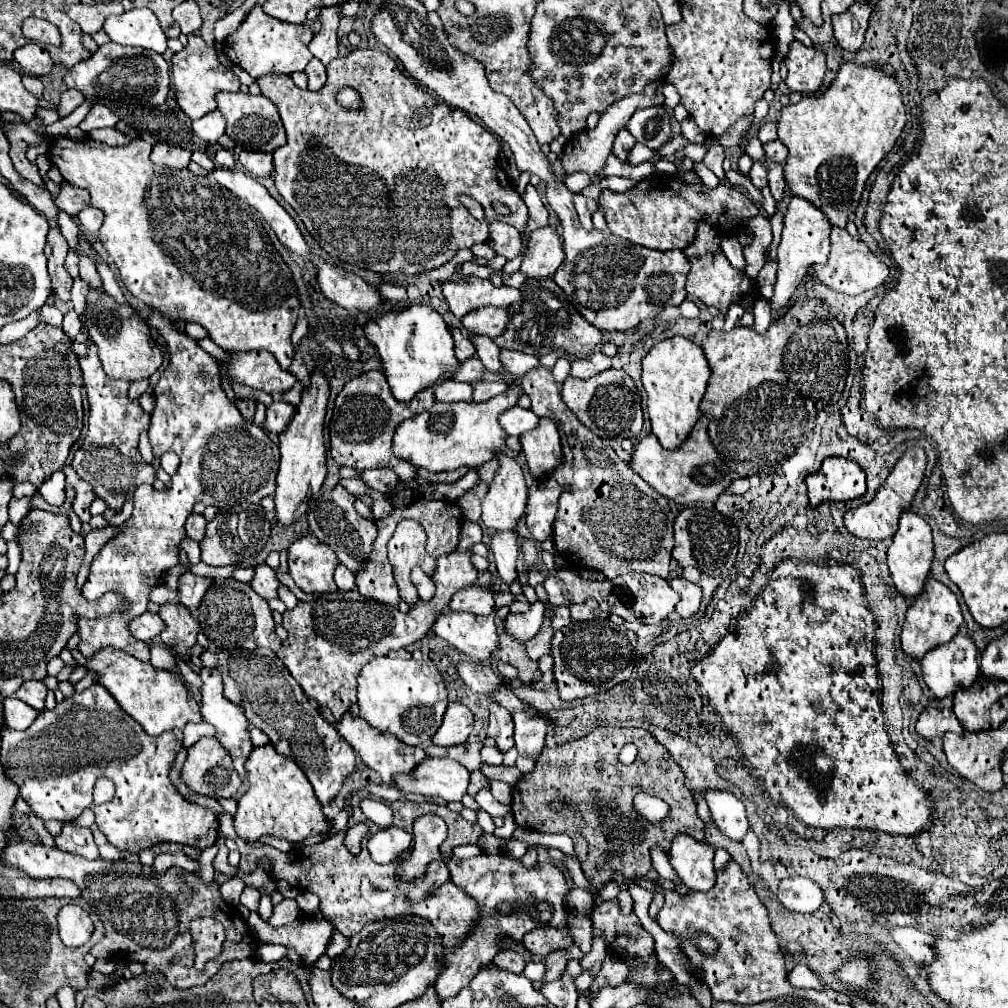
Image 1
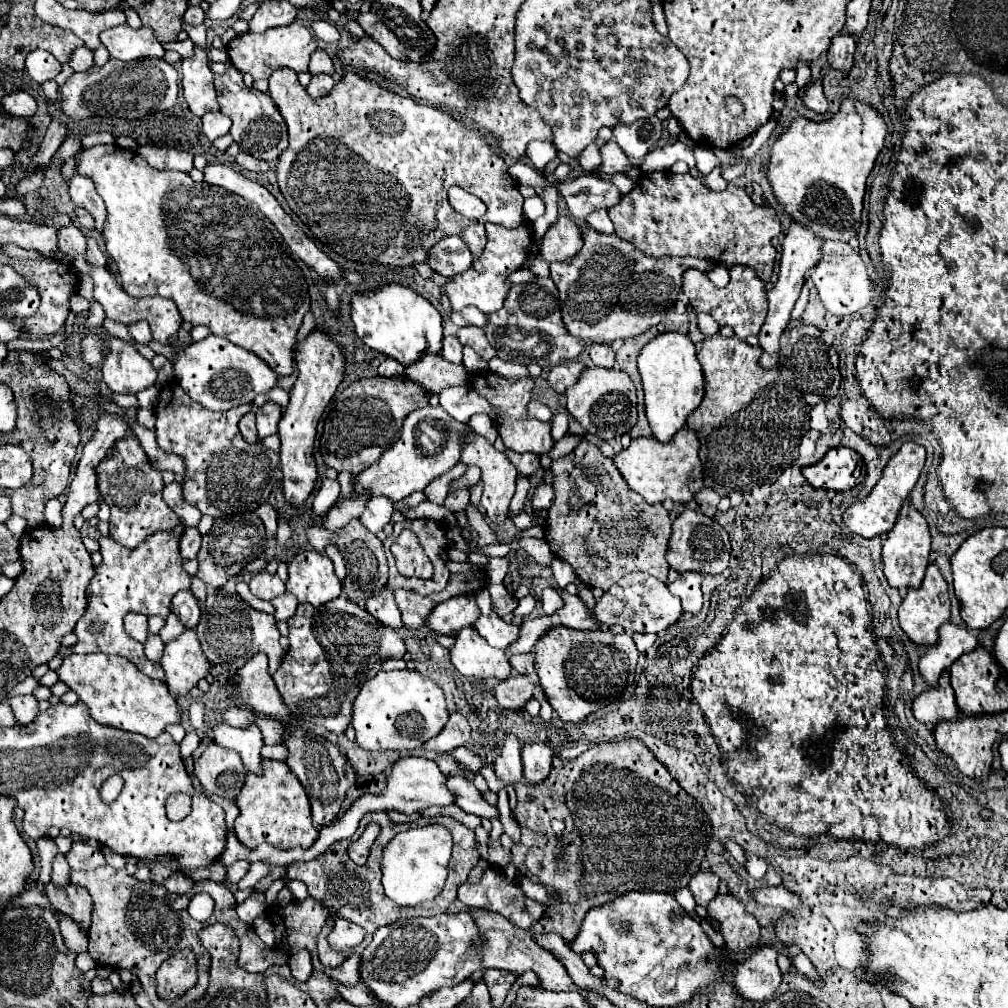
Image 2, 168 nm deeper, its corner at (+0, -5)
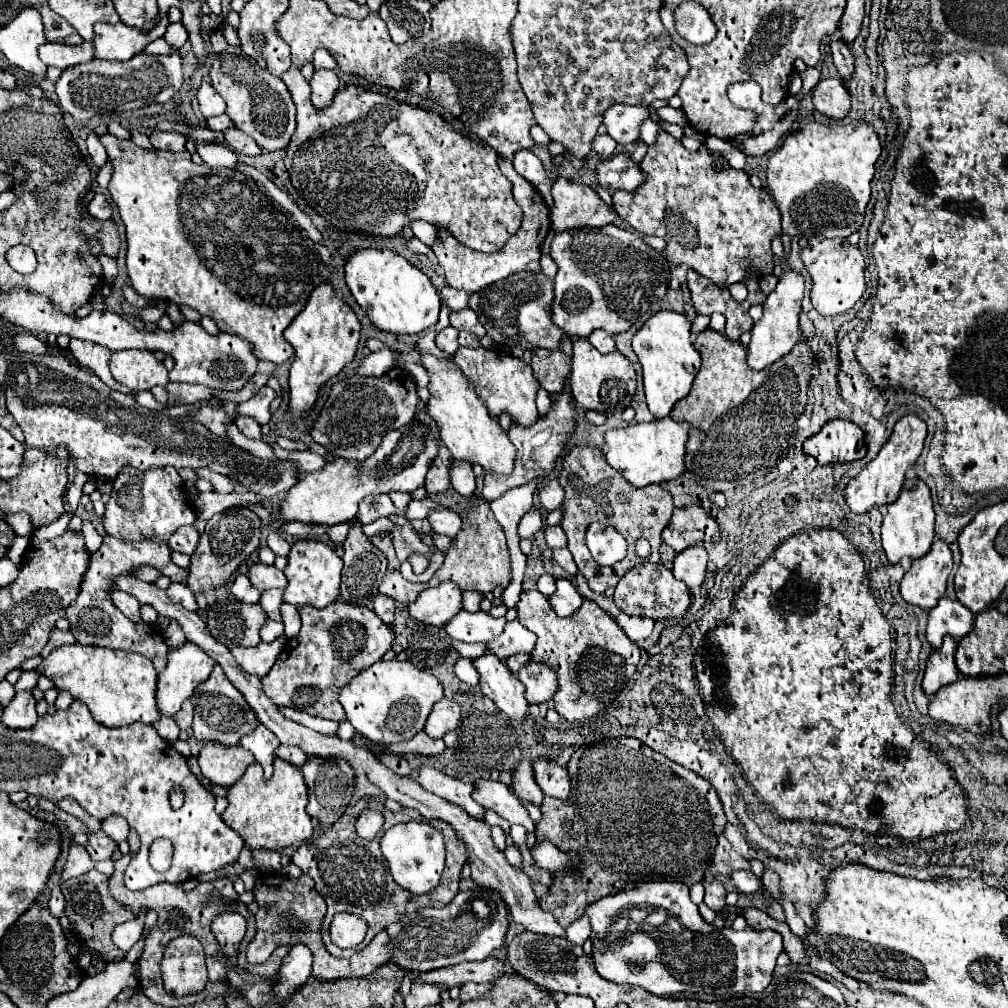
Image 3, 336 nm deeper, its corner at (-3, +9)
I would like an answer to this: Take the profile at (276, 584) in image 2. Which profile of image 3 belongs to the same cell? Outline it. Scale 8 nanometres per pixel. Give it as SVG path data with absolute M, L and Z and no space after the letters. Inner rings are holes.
M254 563L246 575L248 575L250 583L260 591L266 591L272 587L286 589L286 585L288 585L286 575L280 569L276 569L274 565L266 565L266 563Z

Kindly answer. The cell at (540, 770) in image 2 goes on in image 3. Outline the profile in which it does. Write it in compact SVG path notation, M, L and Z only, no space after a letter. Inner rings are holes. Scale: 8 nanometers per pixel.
M536 757L534 761L534 777L538 787L544 791L544 795L566 799L570 791L570 777L564 767L560 767L556 761L550 761L548 757Z

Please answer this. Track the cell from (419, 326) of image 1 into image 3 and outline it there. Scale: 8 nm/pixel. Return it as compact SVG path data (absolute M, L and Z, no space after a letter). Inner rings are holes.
M364 249L346 263L346 285L372 325L394 335L418 335L438 323L440 297L430 279L404 257L388 249Z

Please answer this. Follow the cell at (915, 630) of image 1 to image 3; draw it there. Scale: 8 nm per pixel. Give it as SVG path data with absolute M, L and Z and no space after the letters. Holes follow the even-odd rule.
M934 541L932 549L912 561L912 569L900 583L900 593L906 603L930 611L946 595L946 579L952 571L952 553L948 543Z

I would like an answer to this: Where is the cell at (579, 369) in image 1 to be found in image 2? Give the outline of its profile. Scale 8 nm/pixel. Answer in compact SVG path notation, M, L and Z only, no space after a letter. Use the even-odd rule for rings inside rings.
M579 361L559 363L559 365L555 365L555 367L547 373L547 385L549 385L557 395L563 395L565 389L571 387L571 385L579 379L583 367L585 367L585 365L579 363Z

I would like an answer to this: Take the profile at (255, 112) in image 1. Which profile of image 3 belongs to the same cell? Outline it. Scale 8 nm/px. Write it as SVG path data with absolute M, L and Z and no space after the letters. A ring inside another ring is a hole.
M228 47L224 53L216 55L210 69L210 77L212 77L210 81L212 87L224 97L228 105L226 115L232 119L236 129L250 135L266 151L278 151L288 145L296 129L296 119L294 119L296 109L280 77L274 77L266 69L262 69L252 57L244 55L242 49L236 47Z

